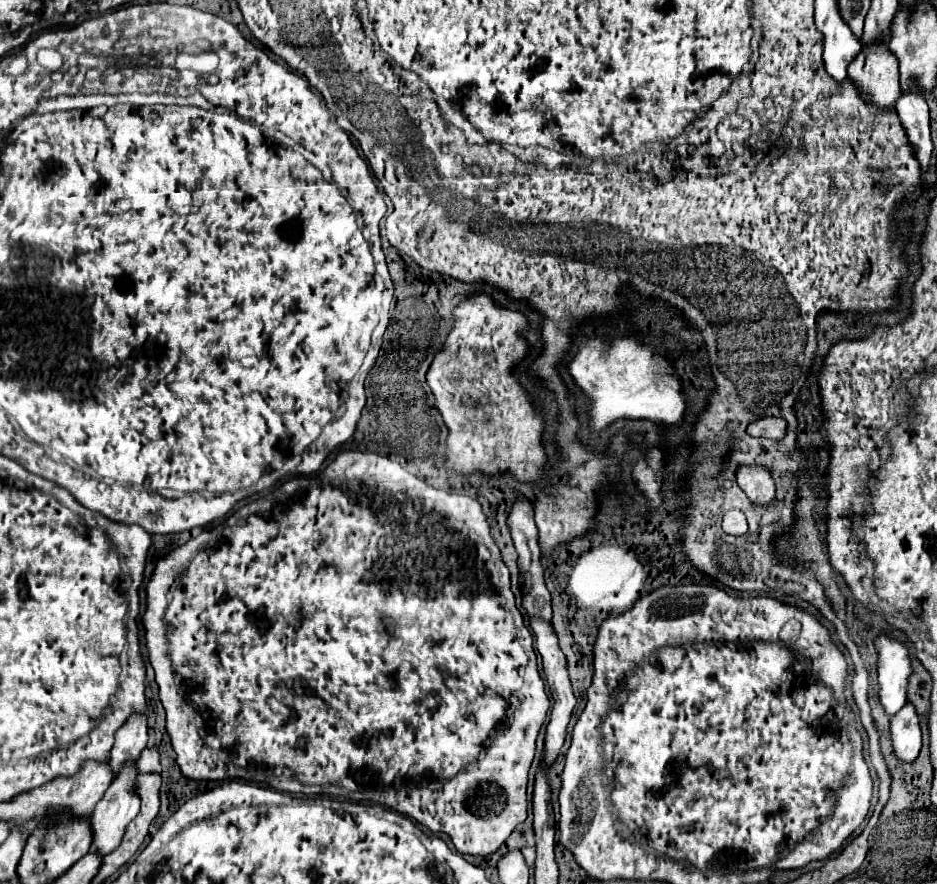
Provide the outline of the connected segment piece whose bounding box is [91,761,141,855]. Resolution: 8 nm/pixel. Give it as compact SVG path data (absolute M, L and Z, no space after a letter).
M133 761L123 763L123 767L119 769L119 773L113 777L109 789L105 791L103 799L95 805L93 815L91 815L91 827L93 827L93 845L101 855L107 855L111 851L115 851L115 847L121 841L121 835L127 827L127 823L131 819L135 819L135 815L139 813L139 795L135 793L135 779L137 779L137 767Z

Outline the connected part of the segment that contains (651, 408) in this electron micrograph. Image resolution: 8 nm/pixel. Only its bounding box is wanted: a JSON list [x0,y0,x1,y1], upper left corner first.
[569,337,685,429]

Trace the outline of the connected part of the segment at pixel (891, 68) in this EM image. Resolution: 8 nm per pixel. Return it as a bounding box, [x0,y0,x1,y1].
[849,41,901,107]

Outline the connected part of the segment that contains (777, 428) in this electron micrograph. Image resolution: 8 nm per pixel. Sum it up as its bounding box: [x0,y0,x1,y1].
[747,417,785,439]

